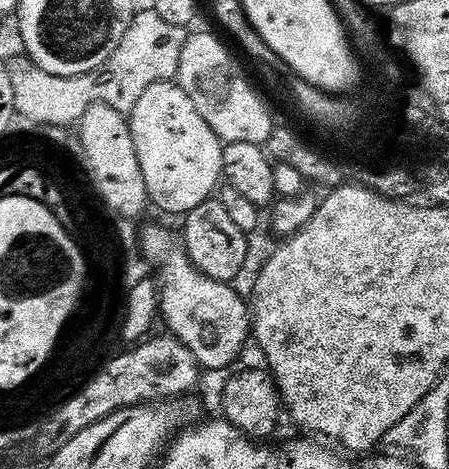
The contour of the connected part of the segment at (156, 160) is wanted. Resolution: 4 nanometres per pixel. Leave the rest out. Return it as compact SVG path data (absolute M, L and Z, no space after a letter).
M179 83L150 86L150 90L138 98L138 106L130 113L130 123L138 166L142 166L148 198L155 207L157 204L162 211L184 218L213 199L222 184L225 145L218 134L206 126L206 118L198 114L198 106L186 98Z

